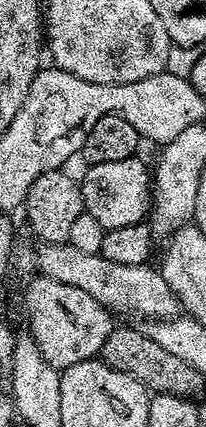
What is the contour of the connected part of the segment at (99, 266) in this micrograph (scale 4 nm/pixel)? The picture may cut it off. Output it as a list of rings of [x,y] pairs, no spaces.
[[[69,242],[64,244],[42,244],[38,252],[38,272],[56,282],[77,286],[84,294],[92,294],[96,302],[118,312],[135,312],[138,318],[167,320],[179,315],[180,305],[172,286],[164,282],[161,271],[150,264],[124,266],[108,262],[101,254],[83,254]]]

